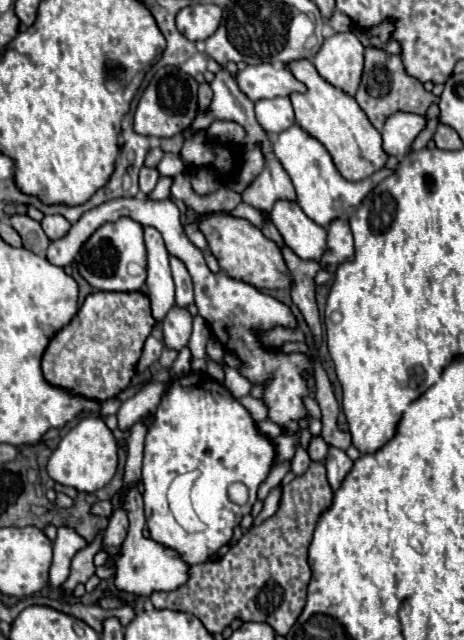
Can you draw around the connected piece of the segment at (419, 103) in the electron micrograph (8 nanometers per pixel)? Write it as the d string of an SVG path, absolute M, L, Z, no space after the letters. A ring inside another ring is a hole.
M366 48L364 74L362 74L362 82L354 98L358 100L358 106L364 110L372 126L378 130L382 130L382 124L386 122L386 118L396 112L410 112L410 114L424 116L428 106L438 102L438 96L434 96L432 92L426 92L420 80L406 74L400 54L388 54L380 48Z

